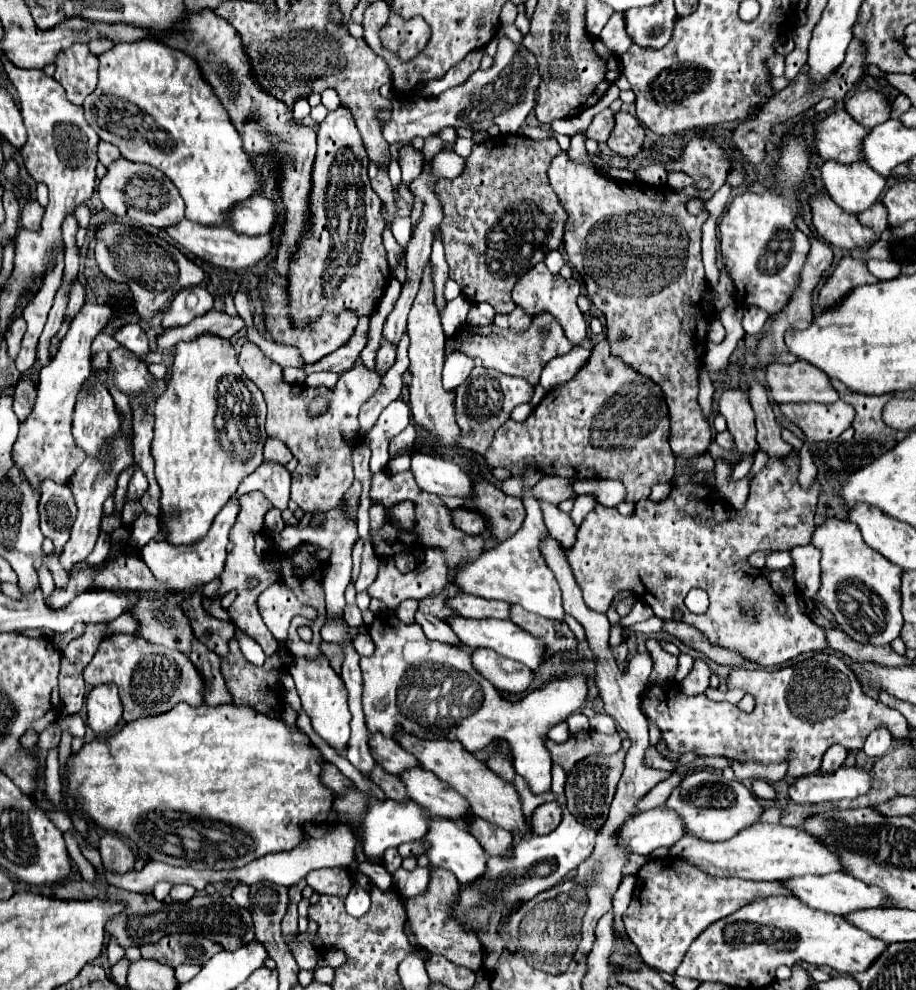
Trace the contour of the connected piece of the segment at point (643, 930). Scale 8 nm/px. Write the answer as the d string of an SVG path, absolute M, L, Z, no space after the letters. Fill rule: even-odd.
M668 856L646 862L638 872L632 902L624 912L624 928L642 960L660 972L674 974L692 940L710 924L734 914L742 906L770 896L792 896L780 882L754 882L742 878L710 876L682 858Z

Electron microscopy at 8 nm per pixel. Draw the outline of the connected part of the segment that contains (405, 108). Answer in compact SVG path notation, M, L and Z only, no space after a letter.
M498 36L498 42L500 44L498 54L494 58L494 66L486 72L474 72L466 84L450 88L436 98L394 98L392 116L388 122L382 124L384 140L390 146L410 144L414 138L428 138L430 134L436 134L446 126L464 126L470 130L488 130L490 126L498 126L500 134L516 134L520 124L534 108L540 74L534 56L524 46L514 44L502 36Z

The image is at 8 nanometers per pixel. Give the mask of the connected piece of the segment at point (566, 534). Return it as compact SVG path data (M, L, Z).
M540 502L542 514L544 514L544 524L548 532L562 544L564 550L570 550L576 542L576 526L572 524L570 516L566 512L560 512L554 504Z

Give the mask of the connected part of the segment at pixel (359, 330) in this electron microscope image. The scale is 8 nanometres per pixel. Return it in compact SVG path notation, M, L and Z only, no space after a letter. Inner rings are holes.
M363 316L359 319L358 325L355 328L354 336L346 342L346 346L342 346L340 350L336 350L334 354L322 358L322 362L316 364L306 364L304 372L312 374L312 372L320 372L320 370L334 370L338 374L350 370L356 360L360 358L362 348L366 346L366 332L369 329L370 316Z

